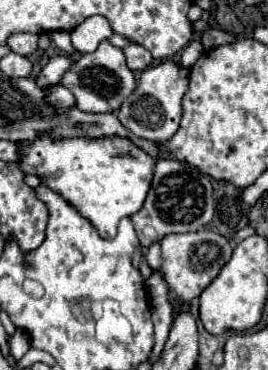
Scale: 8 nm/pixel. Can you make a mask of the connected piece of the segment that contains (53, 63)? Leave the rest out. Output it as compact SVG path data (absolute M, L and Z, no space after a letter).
M56 55L48 61L48 65L44 67L44 71L40 71L40 85L48 87L50 83L58 83L62 79L62 75L70 69L74 61L70 57L64 55Z

